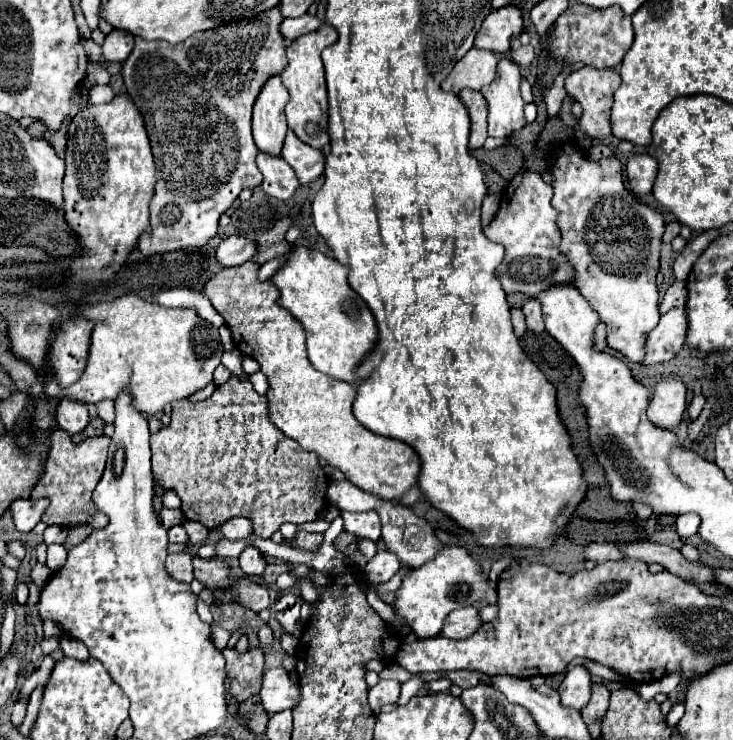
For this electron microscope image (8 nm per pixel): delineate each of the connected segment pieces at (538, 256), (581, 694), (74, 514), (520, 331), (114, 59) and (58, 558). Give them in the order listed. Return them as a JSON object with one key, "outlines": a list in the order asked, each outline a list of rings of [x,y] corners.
{"outlines":[[[[522,171],[510,181],[506,193],[502,195],[502,203],[494,221],[484,227],[486,237],[506,249],[506,257],[496,269],[496,277],[502,281],[506,293],[526,293],[536,297],[548,285],[574,283],[574,271],[566,257],[558,251],[558,211],[550,205],[550,199],[552,185],[542,181],[540,173],[536,171]]],[[[572,667],[566,673],[566,677],[558,689],[560,689],[562,705],[574,707],[580,711],[590,701],[590,689],[592,689],[590,673],[584,667]]],[[[56,429],[52,433],[46,473],[32,489],[34,501],[44,497],[50,501],[48,509],[42,515],[42,521],[46,521],[48,525],[62,525],[62,527],[88,525],[92,529],[102,529],[104,525],[108,525],[108,517],[104,517],[104,513],[100,513],[92,501],[92,491],[98,485],[106,465],[104,453],[106,453],[106,435],[88,437],[82,443],[74,443],[72,437],[62,429]]],[[[512,309],[512,325],[514,325],[514,333],[518,335],[518,337],[522,337],[524,335],[524,331],[526,331],[526,321],[524,321],[524,313],[522,313],[522,309]]],[[[114,29],[110,35],[106,35],[98,65],[104,67],[106,63],[124,63],[128,59],[128,53],[132,53],[132,45],[134,37],[128,31]]],[[[48,545],[48,553],[46,553],[46,565],[56,571],[58,567],[62,567],[66,561],[66,547],[64,545]]]]}

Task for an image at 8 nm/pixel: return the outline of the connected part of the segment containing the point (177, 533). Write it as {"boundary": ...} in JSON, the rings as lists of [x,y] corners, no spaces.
{"boundary":[[[176,525],[176,527],[168,529],[168,539],[170,539],[170,543],[188,543],[188,533],[182,525]]]}

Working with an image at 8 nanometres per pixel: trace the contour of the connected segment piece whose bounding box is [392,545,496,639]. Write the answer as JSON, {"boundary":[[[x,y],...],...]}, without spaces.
{"boundary":[[[446,545],[442,553],[436,553],[432,561],[426,561],[418,569],[410,569],[402,583],[400,589],[394,595],[394,613],[402,617],[412,631],[416,633],[418,639],[424,637],[436,637],[442,629],[444,619],[448,613],[460,607],[468,605],[484,605],[484,603],[496,603],[496,589],[490,581],[484,579],[480,565],[472,559],[466,547],[460,545]]]}

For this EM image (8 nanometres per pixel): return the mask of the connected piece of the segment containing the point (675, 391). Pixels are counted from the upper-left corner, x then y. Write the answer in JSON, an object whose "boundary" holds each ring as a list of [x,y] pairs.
{"boundary":[[[668,377],[658,381],[654,385],[652,399],[648,405],[650,423],[664,429],[676,427],[682,421],[682,413],[686,407],[684,397],[686,397],[686,389],[678,377]]]}

